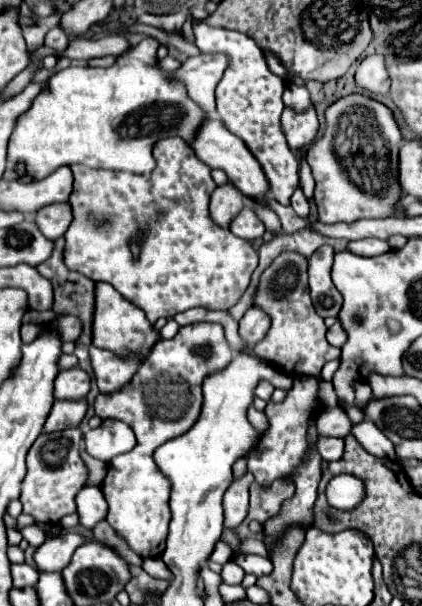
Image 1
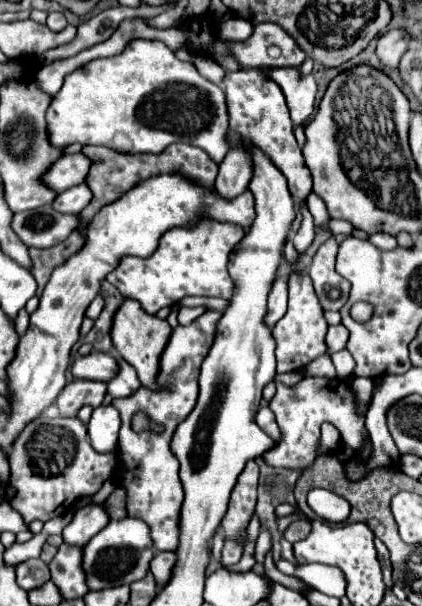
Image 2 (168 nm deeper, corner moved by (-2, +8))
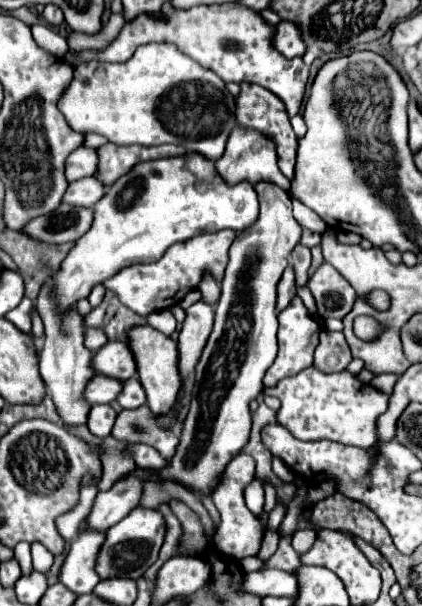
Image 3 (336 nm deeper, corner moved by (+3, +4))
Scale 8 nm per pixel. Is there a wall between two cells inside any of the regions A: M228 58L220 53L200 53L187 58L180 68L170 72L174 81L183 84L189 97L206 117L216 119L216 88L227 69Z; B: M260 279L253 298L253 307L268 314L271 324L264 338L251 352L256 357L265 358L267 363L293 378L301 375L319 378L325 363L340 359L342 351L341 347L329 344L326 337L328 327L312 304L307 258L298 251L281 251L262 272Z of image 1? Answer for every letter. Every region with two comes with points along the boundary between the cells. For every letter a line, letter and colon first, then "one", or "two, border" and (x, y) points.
A: one
B: one

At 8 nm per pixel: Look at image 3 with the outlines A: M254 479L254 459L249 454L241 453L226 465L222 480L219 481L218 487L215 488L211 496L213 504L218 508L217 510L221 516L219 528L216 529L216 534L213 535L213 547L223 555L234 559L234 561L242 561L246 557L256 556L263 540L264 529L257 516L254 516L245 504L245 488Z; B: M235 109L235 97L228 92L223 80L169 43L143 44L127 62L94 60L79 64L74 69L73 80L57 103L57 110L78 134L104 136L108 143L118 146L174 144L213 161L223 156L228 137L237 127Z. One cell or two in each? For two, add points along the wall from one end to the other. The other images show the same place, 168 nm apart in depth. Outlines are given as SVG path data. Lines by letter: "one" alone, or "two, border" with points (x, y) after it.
A: one
B: one

